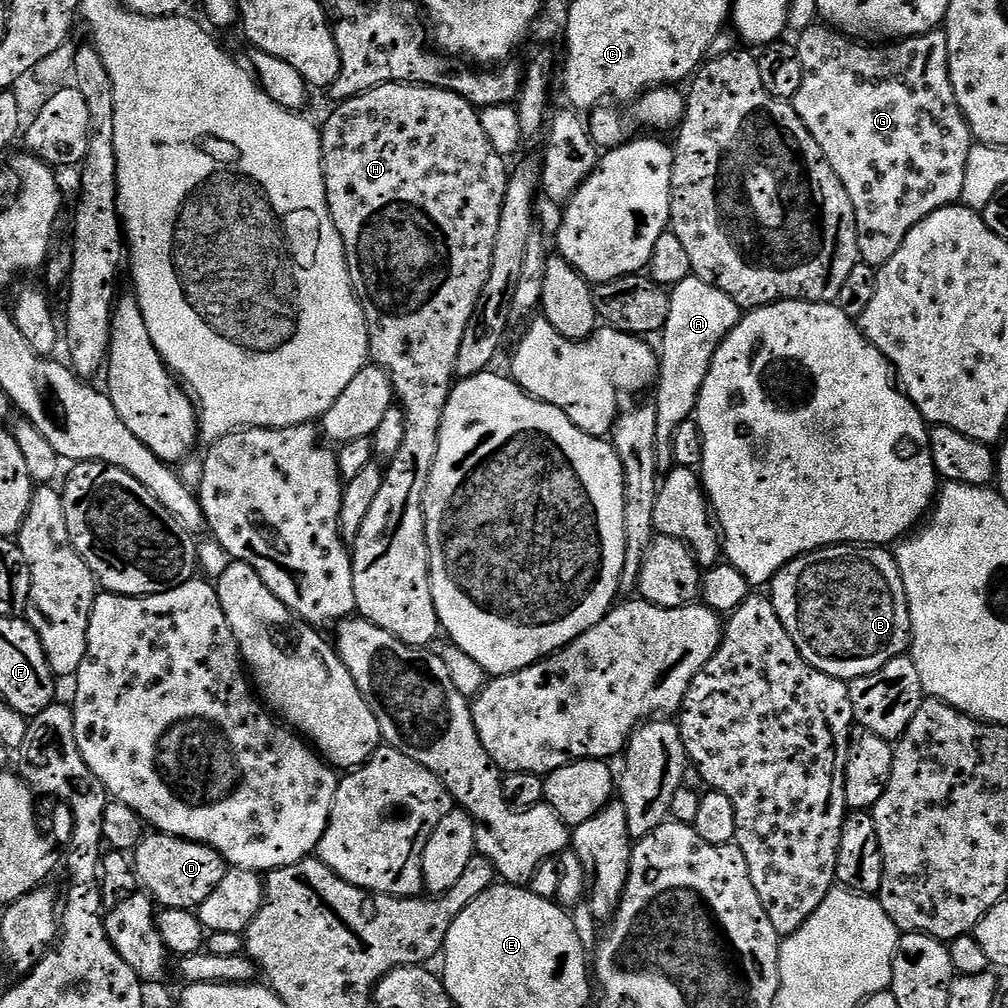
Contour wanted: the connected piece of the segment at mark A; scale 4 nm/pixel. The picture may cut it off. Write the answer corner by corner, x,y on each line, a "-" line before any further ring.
687,276
671,289
670,314
658,343
660,374
654,385
660,469
673,467
674,434
682,422
693,419
698,394
702,390
702,382
706,382
706,374
710,374
714,354
718,354
718,346
722,346
730,330
734,330
741,315
742,309
734,302
734,298
730,298
730,294
722,294
722,290
710,286
710,282
702,282
702,278
697,276

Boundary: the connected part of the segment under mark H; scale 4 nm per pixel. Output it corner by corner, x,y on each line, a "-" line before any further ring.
380,84
374,90
366,90
349,100
339,101
336,109
322,124
320,145
322,145
322,170
326,182
326,198
330,218
334,218
334,226
344,243
346,262
350,270
350,282
354,286
356,296
366,318
368,327
368,351
373,365
384,368
392,380
392,388
399,407
404,410
406,418
406,438
398,454
387,461
384,481
378,490
378,498
370,502
370,510
362,521
362,530
358,530
351,545
352,577
354,578
354,598
356,612
363,619
394,634
402,642
415,648
428,648
436,635
441,635
440,619
432,597
432,575
428,565
428,539
424,525
424,491
434,466
434,458
438,450
438,438
442,426
442,414
446,410
446,402
450,398
454,381
457,379
456,363
458,350
462,346
462,334
466,334
466,326
470,326
470,318
480,301
482,290
486,286
486,278
490,278
490,266
494,262
494,238
498,238
498,222
502,219
502,202
506,198
506,186
510,175
510,164
505,157
490,146
486,134
482,131
480,112
466,98
457,92
445,88
428,88
425,84

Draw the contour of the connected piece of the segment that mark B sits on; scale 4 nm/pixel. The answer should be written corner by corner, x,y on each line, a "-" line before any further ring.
835,544
808,552
787,564
772,579
770,599
774,610
778,610
778,618
782,618
782,626
786,626
786,634
794,638
800,657
811,668
822,670
822,674
851,682
866,674
874,674
874,670
882,670
886,662
909,651
912,622
906,586
896,565
896,557
887,547

